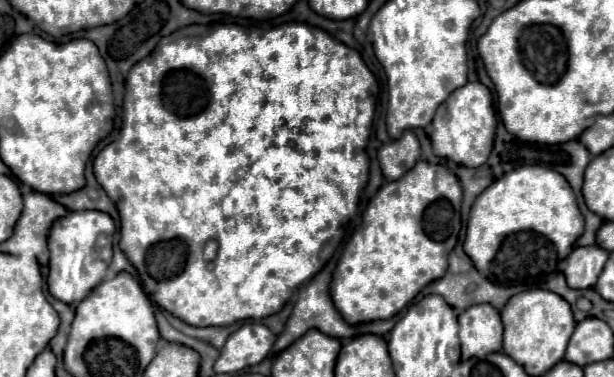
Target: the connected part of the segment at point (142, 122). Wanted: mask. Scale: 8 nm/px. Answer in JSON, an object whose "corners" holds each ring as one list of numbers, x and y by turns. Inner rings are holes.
{"corners":[[288,23,288,25,282,25,282,27,276,27,276,29,246,29,246,27,240,27,240,25,216,25,216,27,208,27,208,25,190,25,190,27,184,27,184,29,178,29,166,37,162,37,158,41,158,47,154,47,154,51,138,61,128,77,126,77,126,95,124,95,123,101,123,125,120,129,118,138,110,145,106,145,94,159,94,175,98,179,98,183,104,187,104,191,108,193,108,197,116,203,118,207,118,213,120,213,120,249,126,253,126,257,130,259,130,263,136,267,140,279,142,279,142,285,144,289,150,293,150,297,162,307,166,309,168,313,172,313,174,317,186,321,188,325,194,325,194,327,226,327,226,325,232,325,236,321,242,321,242,319,264,319,268,315,274,315,278,313,284,303,290,299,292,291,302,285,304,281,312,279,316,273,319,273,326,263,333,257,334,251,336,251,336,243,343,240,345,237,345,227,347,224,343,224,346,219,352,219,352,215,358,211,358,203,360,199,360,191,364,189,366,181,369,177,369,161,366,154,366,146,368,143,368,137,371,134,372,120,374,115,374,107,376,107,376,99,378,99,378,83,376,83,376,77,372,75,372,71,366,67,366,63,362,61,360,53,356,49,350,49,348,45,340,43,338,39,334,39,332,35,328,35,324,29,320,27,312,27,312,25,306,25,306,23],[208,239,216,239,218,241,218,255,212,263,206,263,202,259,202,249,206,245]]}

